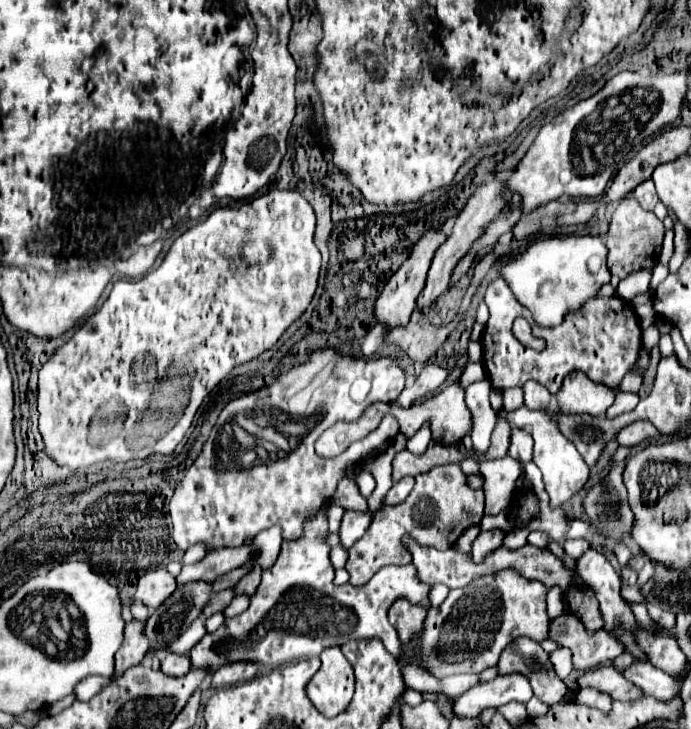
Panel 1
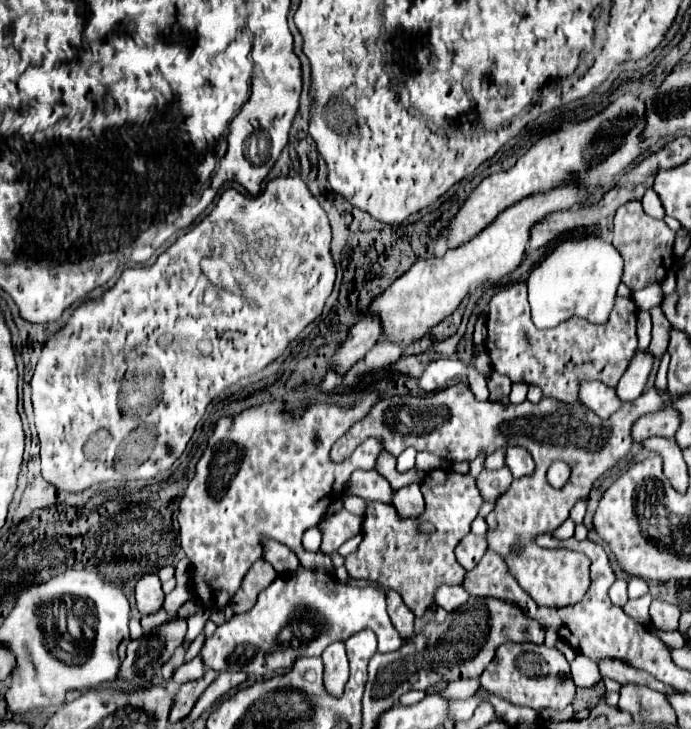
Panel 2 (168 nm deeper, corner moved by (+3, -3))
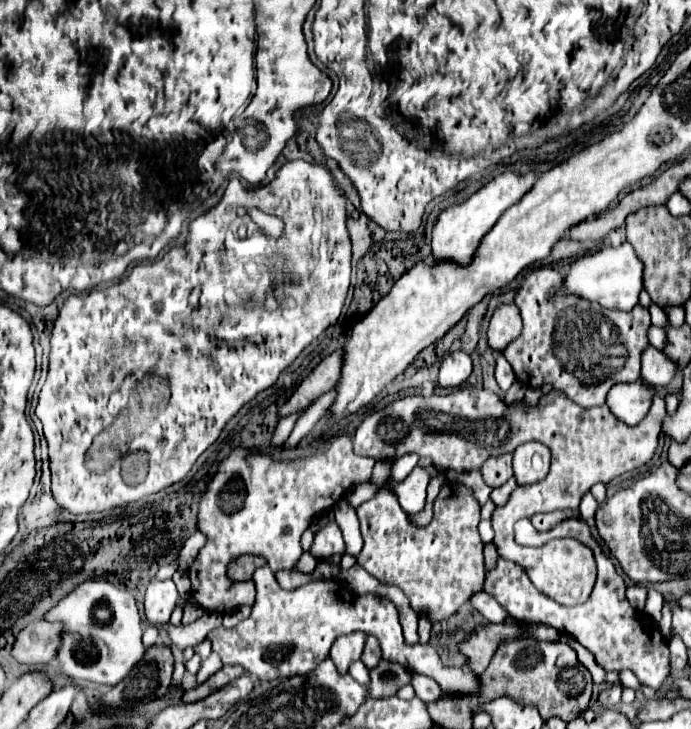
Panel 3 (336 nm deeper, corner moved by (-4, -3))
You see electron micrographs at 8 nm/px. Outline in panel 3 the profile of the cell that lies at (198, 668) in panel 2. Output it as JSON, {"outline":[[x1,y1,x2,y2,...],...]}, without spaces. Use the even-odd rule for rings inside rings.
{"outline":[[210,654,204,662,202,662,202,668,200,668,200,672,196,674,196,680,198,680,198,684,202,684,202,682,206,682,214,672,218,672,222,668,222,660,218,658,218,654]]}

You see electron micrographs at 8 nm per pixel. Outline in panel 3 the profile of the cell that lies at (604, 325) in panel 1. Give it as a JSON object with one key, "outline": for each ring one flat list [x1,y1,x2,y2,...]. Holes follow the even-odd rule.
{"outline":[[538,268,524,280,516,296,524,330,520,338,508,344,504,356,522,384,532,388,550,384,582,408,602,406,606,404,610,386,640,378,642,350,650,346,650,314,640,304,630,312,606,310,598,304,590,304,576,294,562,292,562,278,556,268],[552,286,558,286,558,292,546,298],[590,310,602,318,604,330,590,328]]}

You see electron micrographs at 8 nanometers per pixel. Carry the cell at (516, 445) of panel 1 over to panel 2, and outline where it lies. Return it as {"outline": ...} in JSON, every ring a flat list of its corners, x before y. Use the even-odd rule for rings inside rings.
{"outline":[[509,446,507,454,505,454,505,464,509,466,513,478,521,478,521,476,529,476,535,468,531,454,521,448,521,446]]}

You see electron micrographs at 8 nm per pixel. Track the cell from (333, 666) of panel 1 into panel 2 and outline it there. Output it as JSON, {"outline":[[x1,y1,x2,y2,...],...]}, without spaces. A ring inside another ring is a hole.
{"outline":[[335,642,335,644,327,646,325,652,321,654,321,658,323,658,323,664,325,664,325,674,323,674,325,690,333,698,341,698,345,684,347,684,347,676,349,676,345,644]]}

